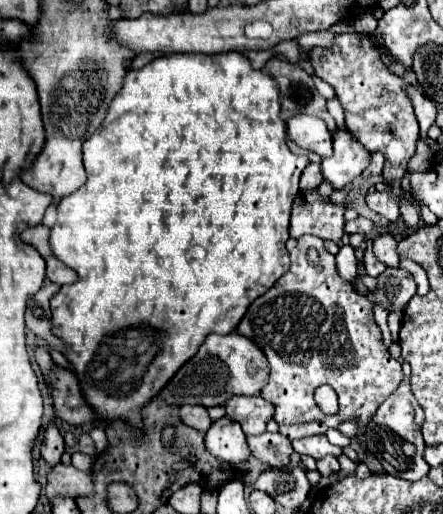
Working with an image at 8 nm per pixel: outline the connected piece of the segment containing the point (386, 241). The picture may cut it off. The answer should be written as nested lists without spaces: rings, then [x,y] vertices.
[[[382,234],[374,240],[374,254],[380,262],[386,266],[398,266],[398,254],[396,254],[396,238],[392,234]]]

